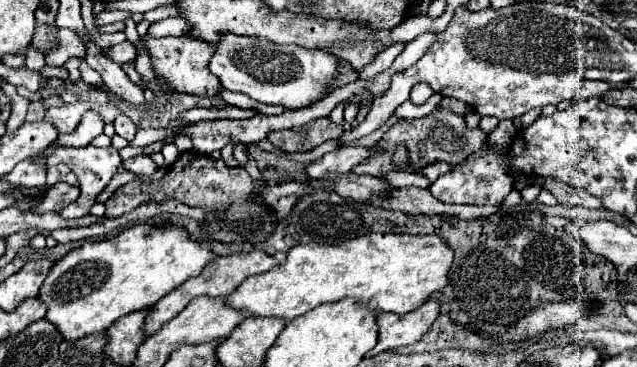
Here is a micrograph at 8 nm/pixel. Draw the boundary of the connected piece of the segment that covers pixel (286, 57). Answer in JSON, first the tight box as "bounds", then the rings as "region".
{"bounds":[209,34,339,108],"region":[[[221,34],[221,40],[215,42],[215,54],[209,60],[209,70],[221,80],[221,84],[231,92],[247,94],[249,98],[265,104],[281,104],[285,108],[305,108],[313,102],[321,100],[327,92],[327,86],[333,84],[333,76],[337,74],[339,58],[325,50],[307,50],[303,46],[291,44],[273,44],[265,38],[247,38],[239,34]]]}

